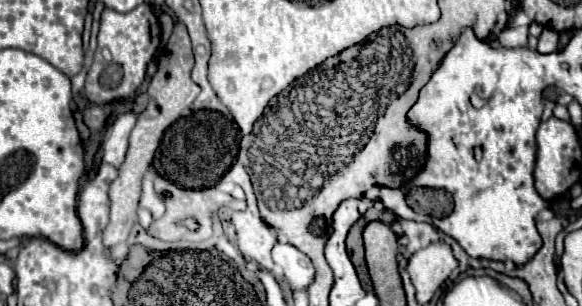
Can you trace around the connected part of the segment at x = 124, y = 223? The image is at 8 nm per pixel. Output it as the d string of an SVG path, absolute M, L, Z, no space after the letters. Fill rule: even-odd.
M177 22L175 28L173 28L173 34L171 34L171 38L165 46L165 52L157 62L157 72L147 86L149 102L147 102L147 108L137 116L137 124L135 124L131 138L129 138L127 158L119 168L119 176L113 180L113 184L109 188L111 220L109 220L109 224L103 232L103 244L107 248L127 240L133 224L137 222L137 206L139 206L139 198L141 198L141 180L143 180L143 176L153 172L153 158L155 158L155 150L159 148L159 142L163 138L163 132L191 108L193 100L201 92L201 86L195 84L193 78L191 78L193 66L195 66L195 58L193 58L187 28L185 28L183 22Z

